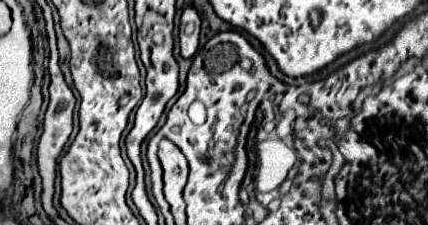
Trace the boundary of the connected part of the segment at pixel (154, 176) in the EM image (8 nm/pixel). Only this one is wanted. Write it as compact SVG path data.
M150 154L150 180L152 180L152 194L156 198L156 204L160 208L168 208L168 202L164 200L164 194L162 194L162 166L160 166L160 160L156 154Z

